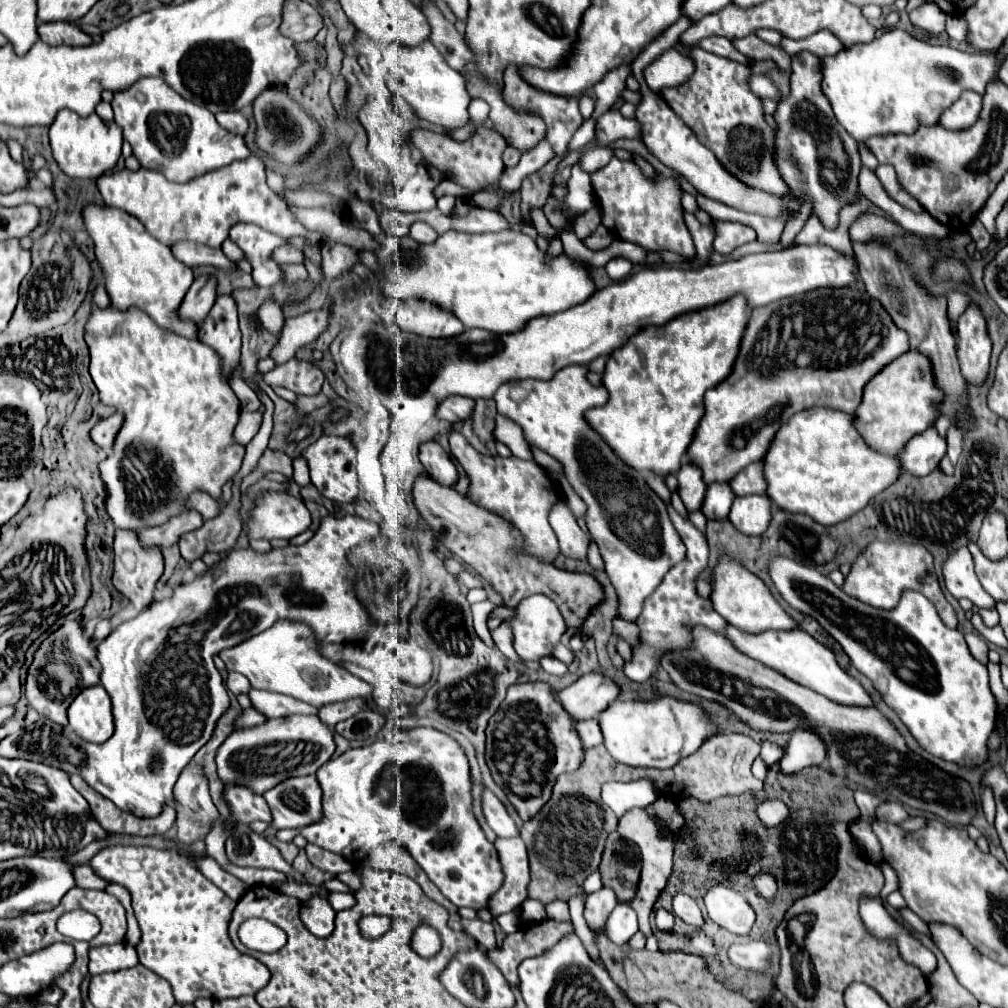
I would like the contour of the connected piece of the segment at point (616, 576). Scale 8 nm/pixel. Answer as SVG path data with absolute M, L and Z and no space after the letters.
M566 366L548 382L510 380L496 390L494 400L498 412L512 418L530 444L562 464L568 482L586 504L586 526L600 548L604 570L620 596L620 618L636 620L642 612L642 602L656 590L664 574L684 560L684 544L668 520L666 504L648 486L646 474L622 462L586 422L586 410L608 402L608 390L592 386L586 374L588 366Z

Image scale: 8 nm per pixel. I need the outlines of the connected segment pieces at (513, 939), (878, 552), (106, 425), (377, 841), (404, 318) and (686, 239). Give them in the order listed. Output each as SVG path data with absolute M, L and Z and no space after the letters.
M544 920L540 924L522 924L518 928L518 932L506 936L502 948L488 952L488 956L490 956L490 960L496 962L496 966L504 974L504 978L512 986L516 986L518 984L518 976L516 976L518 964L524 958L544 954L568 932L574 932L574 926L570 922Z
M874 542L872 546L868 546L852 564L850 574L844 580L842 590L864 602L870 604L874 608L880 610L892 610L896 608L900 596L904 590L916 590L920 594L924 594L938 610L938 616L942 618L942 622L948 628L956 628L956 612L952 610L952 606L948 604L948 600L944 598L938 578L934 574L934 566L932 566L932 554L926 548L920 548L920 544L892 544L892 542Z
M116 412L116 414L112 414L112 416L100 420L100 422L92 428L92 432L90 432L90 438L94 440L94 444L108 452L108 450L112 448L112 444L114 444L116 430L120 430L120 424L124 422L122 418L124 418L124 416Z
M418 728L418 738L414 736L412 742L398 742L398 744L388 744L386 740L378 740L370 746L364 746L364 748L352 748L348 752L344 752L342 756L338 758L332 758L328 760L324 766L320 766L320 770L316 772L318 776L318 782L320 782L320 788L322 788L322 806L324 806L324 816L320 822L314 822L306 828L302 828L302 836L310 842L310 844L316 844L328 852L334 852L334 854L340 854L344 860L348 860L352 866L358 866L366 854L374 848L378 848L380 844L392 840L396 842L400 848L404 848L418 864L420 868L428 874L428 878L438 886L438 890L458 908L462 906L468 906L468 908L474 908L474 910L482 910L482 908L488 908L488 900L492 894L496 894L500 890L500 886L504 884L504 872L502 872L502 864L498 860L498 854L496 854L496 848L494 844L488 842L488 838L484 836L480 824L476 822L474 818L474 812L472 812L472 794L470 794L470 788L472 788L472 780L470 780L470 766L468 766L468 758L462 750L462 746L450 738L448 734L440 732L440 730L434 730L434 728Z
M420 300L402 302L396 326L402 332L424 338L454 338L464 332L464 326L456 320L456 316L440 312L440 308L432 308L432 304L420 304Z
M610 160L608 166L590 174L594 194L598 196L600 208L604 212L602 224L622 240L642 246L646 252L670 250L684 256L694 256L692 236L682 220L680 204L680 184L672 178L658 176L656 182L644 178L640 168L634 162Z

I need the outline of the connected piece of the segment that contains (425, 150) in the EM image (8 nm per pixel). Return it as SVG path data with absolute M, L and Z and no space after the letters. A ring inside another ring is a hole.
M482 128L470 140L464 140L464 142L456 142L454 138L450 138L446 134L442 136L442 134L430 132L430 130L414 130L410 140L416 144L416 148L420 150L420 154L424 156L424 160L428 164L436 166L440 172L452 172L452 176L454 176L452 180L470 190L482 190L484 186L498 182L500 174L504 172L502 152L504 152L506 144L492 130Z

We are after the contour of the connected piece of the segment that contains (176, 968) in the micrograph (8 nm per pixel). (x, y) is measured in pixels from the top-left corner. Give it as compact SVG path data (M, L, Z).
M126 846L98 852L90 866L104 880L116 882L132 894L142 934L136 946L138 960L170 984L176 1004L192 1004L198 998L254 996L268 984L270 970L262 962L226 944L226 922L236 902L206 880L192 858L174 850Z

